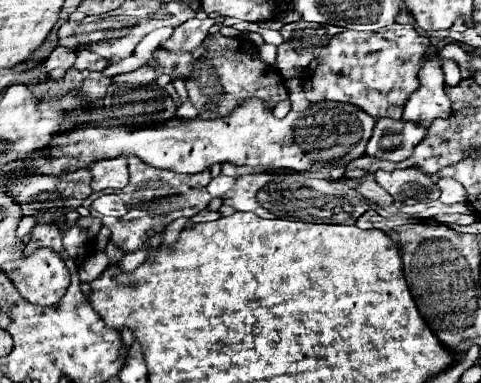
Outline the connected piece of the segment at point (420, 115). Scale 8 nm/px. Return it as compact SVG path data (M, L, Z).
M430 48L430 60L422 66L422 88L410 96L404 108L404 120L420 124L422 128L430 128L436 118L450 118L452 106L448 96L444 94L444 74L436 48Z

